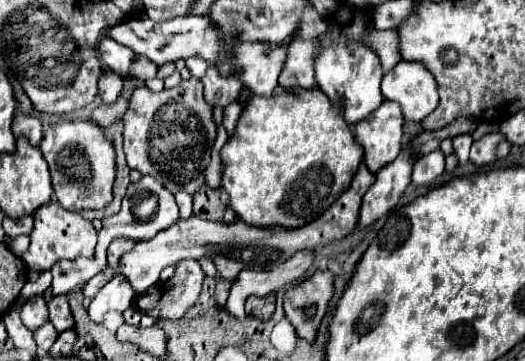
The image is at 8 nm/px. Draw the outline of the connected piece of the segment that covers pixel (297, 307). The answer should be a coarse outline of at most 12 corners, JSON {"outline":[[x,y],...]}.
{"outline":[[317,271],[285,293],[285,317],[315,343],[333,297],[333,273]]}

